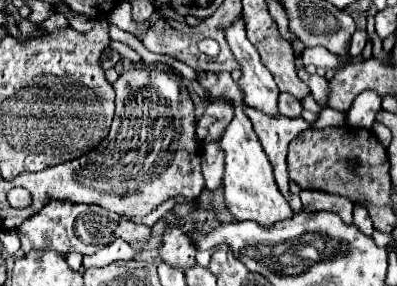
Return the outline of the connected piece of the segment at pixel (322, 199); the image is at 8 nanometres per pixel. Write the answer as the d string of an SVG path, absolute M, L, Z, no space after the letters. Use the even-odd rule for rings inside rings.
M302 189L300 199L306 213L332 211L332 213L338 213L344 223L352 223L352 201L342 199L342 195L332 195L316 189Z

